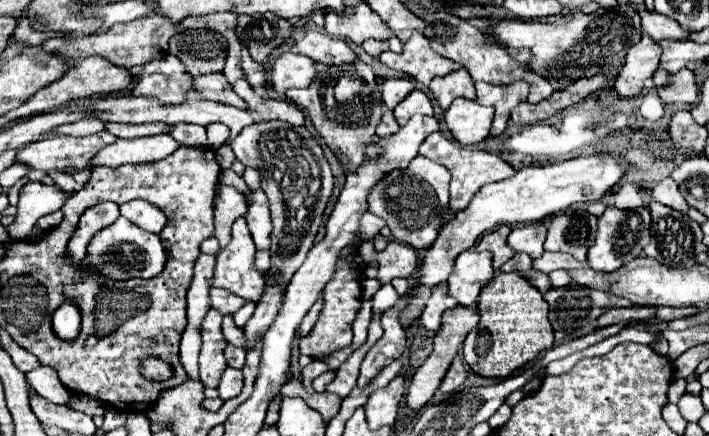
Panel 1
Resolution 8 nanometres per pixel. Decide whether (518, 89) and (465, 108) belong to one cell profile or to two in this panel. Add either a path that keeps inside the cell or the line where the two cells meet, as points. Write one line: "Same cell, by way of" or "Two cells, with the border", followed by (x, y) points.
Two cells, with the border (476, 100), (481, 105), (494, 107), (494, 119), (493, 124), (491, 125), (490, 135)

